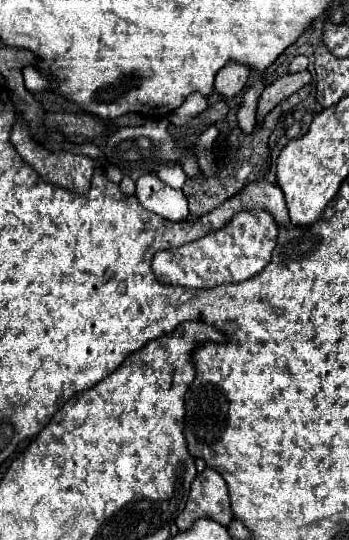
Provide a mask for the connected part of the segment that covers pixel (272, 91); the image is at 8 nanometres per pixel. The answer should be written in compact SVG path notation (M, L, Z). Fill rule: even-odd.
M299 71L299 73L289 73L289 77L283 75L275 83L271 83L269 87L265 87L265 91L259 97L257 121L263 121L263 117L275 105L279 105L283 99L287 99L289 95L293 95L297 89L301 89L307 83L311 83L311 73L309 71Z

